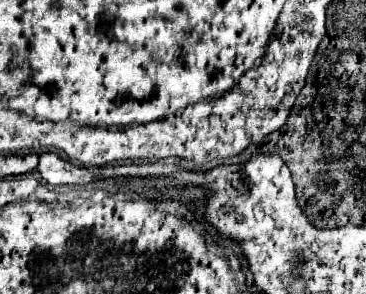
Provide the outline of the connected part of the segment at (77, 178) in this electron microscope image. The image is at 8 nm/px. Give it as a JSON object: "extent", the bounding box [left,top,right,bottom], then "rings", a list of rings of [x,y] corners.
{"extent":[38,153,94,185],"rings":[[[42,153],[38,161],[38,173],[42,179],[46,179],[50,185],[82,185],[90,183],[94,179],[94,171],[86,167],[78,167],[70,161],[60,159],[56,153]]]}

